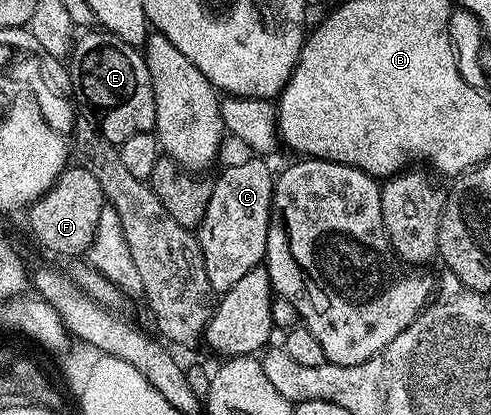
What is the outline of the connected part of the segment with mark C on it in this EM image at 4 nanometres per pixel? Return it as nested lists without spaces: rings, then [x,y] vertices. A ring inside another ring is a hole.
[[[259,157],[249,159],[249,162],[226,167],[220,179],[217,177],[213,181],[210,204],[198,227],[202,256],[206,260],[206,276],[210,276],[210,284],[216,292],[234,288],[234,284],[238,284],[246,272],[265,261],[268,253],[274,170]]]

